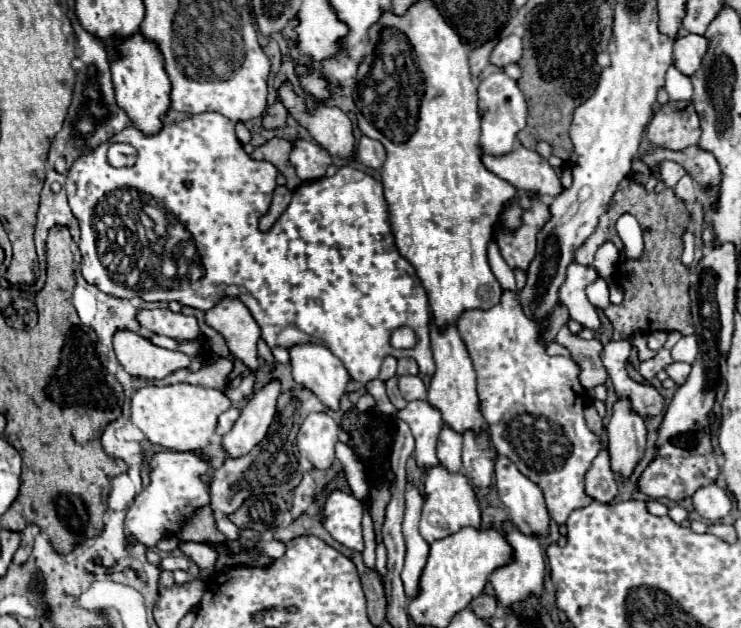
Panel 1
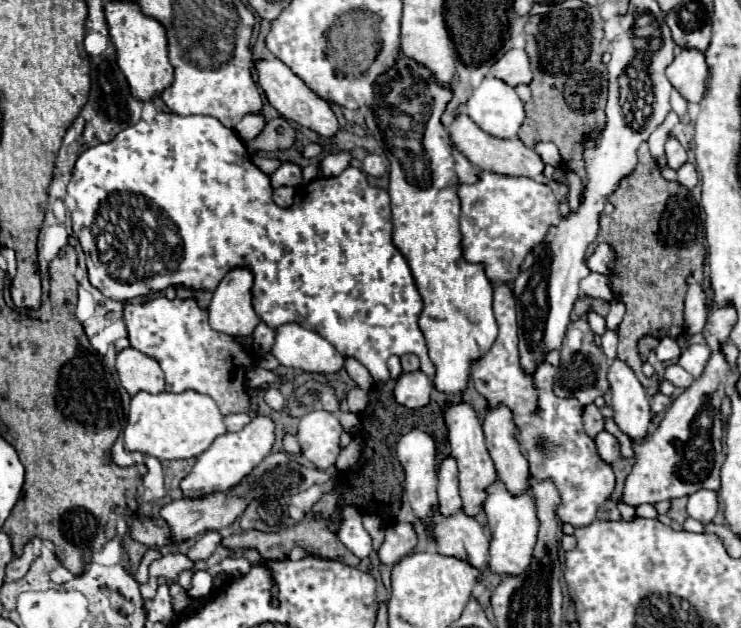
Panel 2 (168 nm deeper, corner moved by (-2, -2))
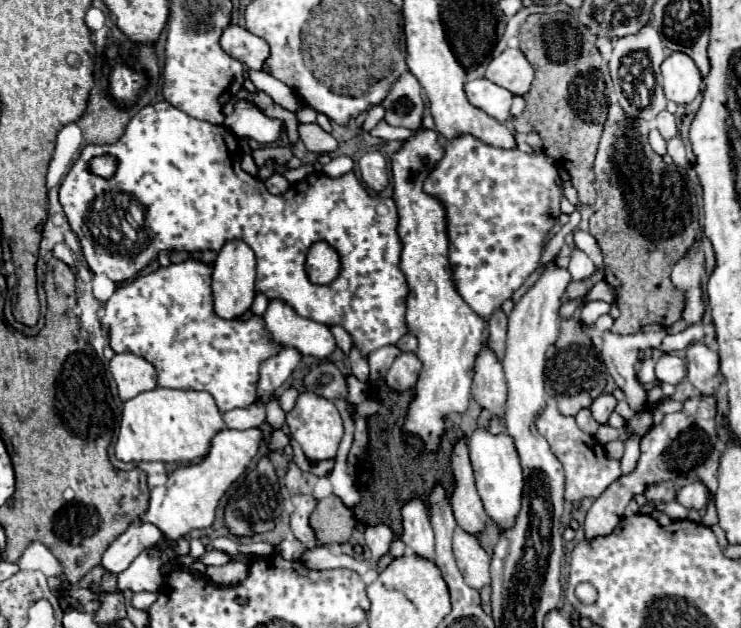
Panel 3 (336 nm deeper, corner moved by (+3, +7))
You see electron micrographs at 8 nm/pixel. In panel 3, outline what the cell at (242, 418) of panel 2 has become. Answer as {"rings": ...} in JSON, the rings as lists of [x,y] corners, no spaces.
{"rings":[[[255,403],[247,409],[233,409],[223,413],[223,421],[229,429],[253,429],[265,421],[265,405]]]}

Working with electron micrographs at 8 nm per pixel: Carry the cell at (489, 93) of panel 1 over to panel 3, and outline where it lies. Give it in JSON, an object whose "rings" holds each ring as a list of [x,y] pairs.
{"rings":[[[473,79],[465,83],[465,95],[471,105],[483,109],[499,123],[507,121],[511,99],[513,99],[507,89],[491,83],[489,79]]]}

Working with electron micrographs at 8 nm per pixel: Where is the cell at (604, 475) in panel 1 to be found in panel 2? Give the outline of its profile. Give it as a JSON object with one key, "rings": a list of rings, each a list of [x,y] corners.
{"rings":[[[602,430],[594,440],[596,440],[598,456],[602,456],[602,460],[606,460],[606,464],[614,466],[616,460],[620,458],[620,444],[618,444],[618,440],[612,434],[608,434],[606,430]]]}

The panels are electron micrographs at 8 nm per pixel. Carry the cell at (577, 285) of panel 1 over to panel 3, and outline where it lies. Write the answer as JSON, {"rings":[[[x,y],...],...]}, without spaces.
{"rings":[[[589,301],[589,303],[585,303],[585,305],[581,307],[581,319],[583,319],[589,327],[593,327],[595,321],[597,321],[597,317],[601,317],[601,315],[605,315],[605,313],[609,313],[609,311],[611,311],[611,305],[609,305],[609,303]]]}

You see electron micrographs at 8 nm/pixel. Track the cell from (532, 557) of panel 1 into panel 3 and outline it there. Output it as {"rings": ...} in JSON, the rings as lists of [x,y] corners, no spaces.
{"rings":[[[481,409],[477,419],[477,429],[469,439],[469,457],[475,473],[477,491],[485,505],[487,515],[499,525],[499,529],[509,529],[515,523],[515,517],[521,507],[521,491],[523,491],[523,471],[519,465],[519,455],[513,443],[513,437],[507,433],[493,435],[489,429],[493,415]]]}

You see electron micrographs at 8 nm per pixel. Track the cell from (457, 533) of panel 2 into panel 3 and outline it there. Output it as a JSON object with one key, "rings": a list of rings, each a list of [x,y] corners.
{"rings":[[[461,527],[455,529],[453,537],[453,553],[457,559],[457,565],[465,577],[465,583],[473,589],[481,589],[491,583],[489,577],[489,561],[491,557],[483,551],[477,537],[465,533]]]}

